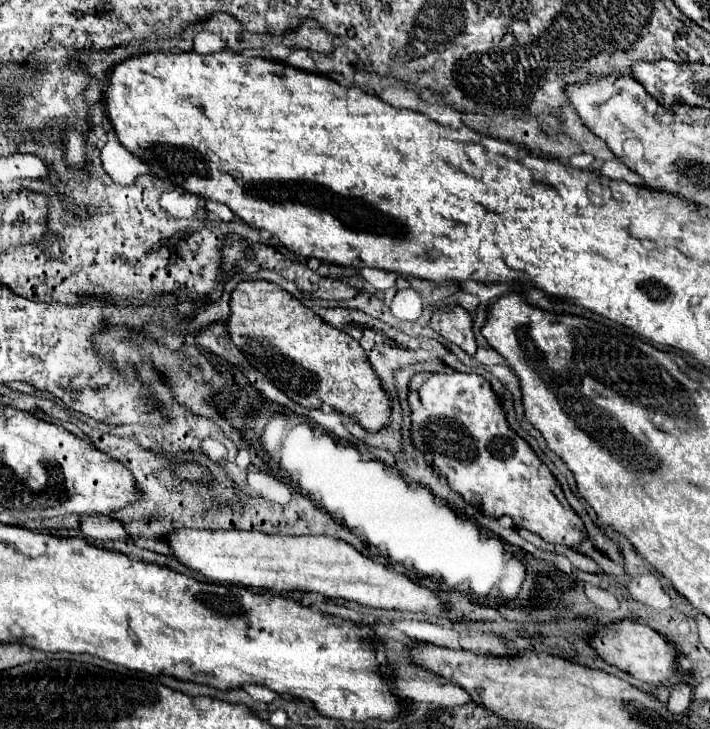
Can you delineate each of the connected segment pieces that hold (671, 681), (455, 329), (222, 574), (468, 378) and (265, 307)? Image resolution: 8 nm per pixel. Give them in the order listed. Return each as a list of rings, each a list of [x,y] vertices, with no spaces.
[[[624,620],[624,622],[610,624],[610,626],[602,626],[602,628],[594,634],[594,638],[590,640],[590,644],[592,644],[592,648],[598,650],[598,654],[600,654],[608,664],[626,670],[628,674],[636,676],[636,678],[642,680],[642,682],[656,684],[656,686],[662,686],[662,684],[676,686],[676,684],[682,684],[684,680],[690,678],[690,674],[678,674],[678,672],[674,670],[676,658],[678,658],[676,648],[674,648],[664,636],[660,636],[656,630],[652,630],[652,628],[646,626],[646,624]]]
[[[454,306],[454,308],[436,310],[432,316],[432,328],[438,334],[442,334],[446,340],[458,344],[470,356],[476,354],[478,344],[472,332],[472,316],[464,308]]]
[[[178,530],[168,536],[174,556],[188,568],[218,584],[242,584],[274,592],[318,592],[326,598],[344,598],[376,608],[442,614],[442,602],[428,588],[414,584],[404,574],[362,556],[348,542],[332,536],[280,536],[242,530]]]
[[[420,372],[410,382],[408,400],[412,408],[414,446],[428,454],[428,460],[434,466],[434,470],[446,476],[450,488],[462,494],[466,502],[478,506],[492,518],[500,518],[506,514],[514,520],[516,528],[526,528],[552,544],[564,544],[568,548],[574,548],[580,542],[588,540],[584,522],[568,504],[560,482],[554,478],[548,466],[542,466],[542,460],[528,446],[528,442],[522,440],[514,430],[510,430],[506,412],[502,408],[502,400],[494,394],[490,382],[484,376],[460,372]]]
[[[266,280],[240,282],[238,288],[232,292],[230,308],[232,316],[228,320],[228,334],[232,342],[244,352],[244,356],[256,370],[260,370],[274,386],[278,386],[284,394],[288,394],[288,398],[292,398],[296,404],[304,408],[320,408],[322,404],[328,404],[336,412],[350,416],[356,424],[360,424],[368,432],[378,432],[390,426],[392,414],[390,396],[382,388],[378,374],[372,370],[366,352],[352,336],[326,324],[318,314],[302,306],[290,292]]]

